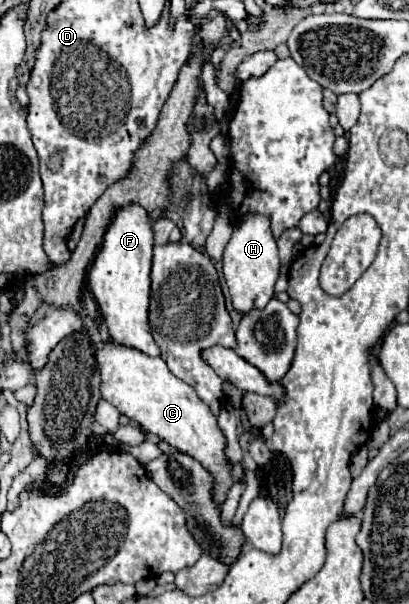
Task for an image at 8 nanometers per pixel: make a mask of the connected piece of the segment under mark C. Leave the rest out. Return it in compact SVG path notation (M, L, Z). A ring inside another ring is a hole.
M95 344L95 354L101 372L101 394L121 414L137 422L145 432L157 434L175 450L195 458L213 476L213 500L221 506L227 500L229 488L235 484L231 470L233 462L225 456L225 434L221 432L211 408L201 402L191 386L175 378L163 358L151 358L139 350L119 344Z

